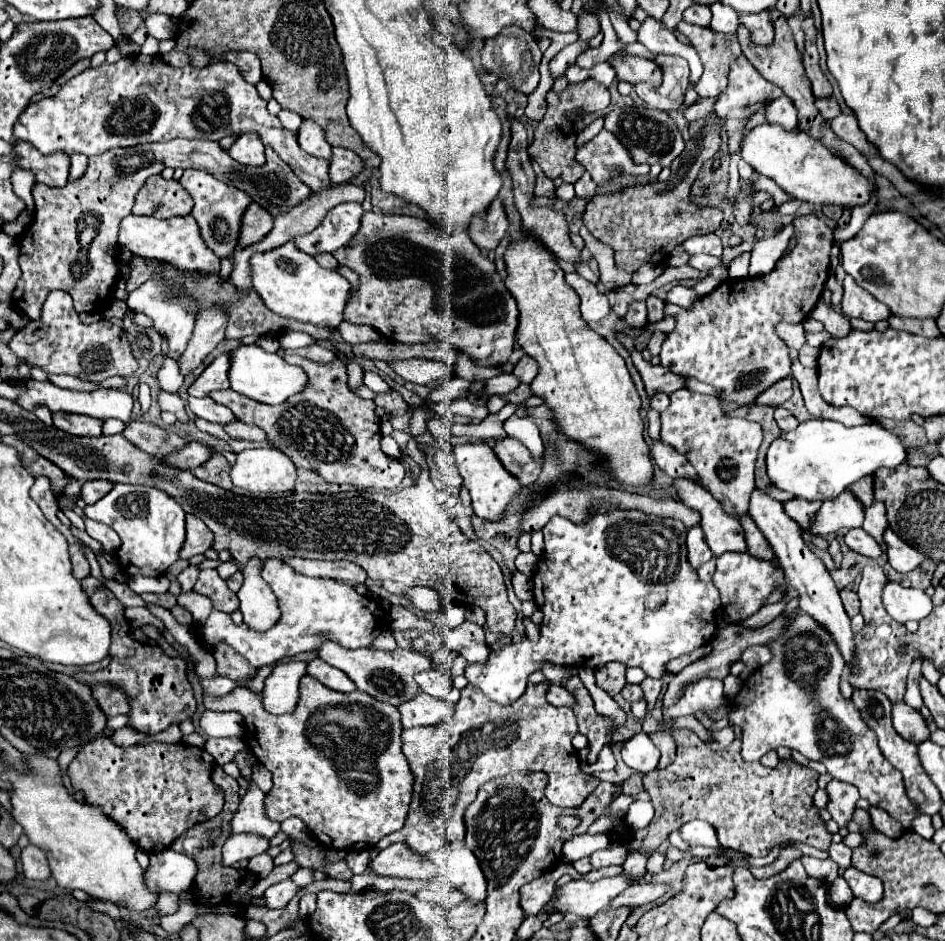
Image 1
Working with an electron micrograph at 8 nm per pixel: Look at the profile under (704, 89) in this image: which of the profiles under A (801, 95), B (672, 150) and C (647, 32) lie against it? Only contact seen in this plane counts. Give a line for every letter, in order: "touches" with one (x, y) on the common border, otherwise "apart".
A: touches (739, 43)
B: apart
C: touches (694, 49)

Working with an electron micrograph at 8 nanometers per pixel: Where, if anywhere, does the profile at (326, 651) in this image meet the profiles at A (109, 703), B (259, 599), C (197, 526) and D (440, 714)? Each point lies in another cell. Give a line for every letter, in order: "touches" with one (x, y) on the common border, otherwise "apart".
A: apart
B: apart
C: apart
D: touches (410, 700)

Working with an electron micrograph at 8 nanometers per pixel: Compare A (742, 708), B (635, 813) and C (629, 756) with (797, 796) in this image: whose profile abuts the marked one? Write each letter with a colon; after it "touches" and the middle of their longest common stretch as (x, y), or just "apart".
A: touches (748, 761)
B: touches (650, 820)
C: touches (649, 771)

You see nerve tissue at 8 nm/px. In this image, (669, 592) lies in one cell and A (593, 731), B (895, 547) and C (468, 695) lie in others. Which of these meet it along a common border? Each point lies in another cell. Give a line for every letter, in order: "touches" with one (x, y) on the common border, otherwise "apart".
A: touches (571, 666)
B: apart
C: touches (495, 701)

